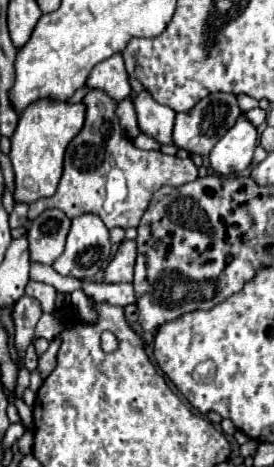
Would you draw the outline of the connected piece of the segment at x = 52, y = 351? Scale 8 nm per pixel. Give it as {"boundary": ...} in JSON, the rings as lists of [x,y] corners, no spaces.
{"boundary":[[[53,338],[51,340],[51,344],[49,344],[49,348],[47,348],[47,352],[40,356],[38,360],[37,369],[39,370],[43,380],[49,376],[49,372],[55,368],[55,354],[57,354],[57,350],[59,350],[59,344],[61,344],[61,340],[59,338]]]}

